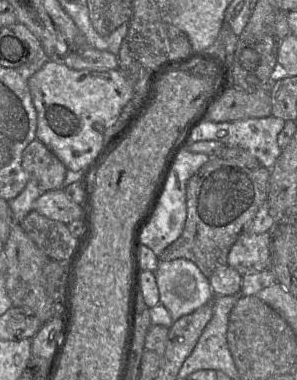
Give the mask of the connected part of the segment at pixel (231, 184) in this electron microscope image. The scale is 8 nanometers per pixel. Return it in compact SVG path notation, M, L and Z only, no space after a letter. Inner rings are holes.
M211 156L209 161L188 181L186 187L187 218L183 232L177 240L161 253L158 262L185 258L194 262L207 278L217 268L228 264L227 258L231 247L242 234L249 232L250 225L258 209L267 203L270 173L270 170L263 165L250 169L223 160L219 156Z

